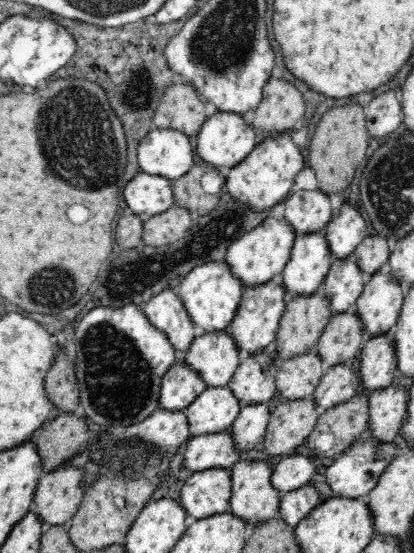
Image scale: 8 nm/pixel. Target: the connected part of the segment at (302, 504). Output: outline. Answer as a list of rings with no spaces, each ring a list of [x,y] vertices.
[[[311,482],[281,496],[279,515],[290,527],[295,528],[320,503],[318,490]]]

